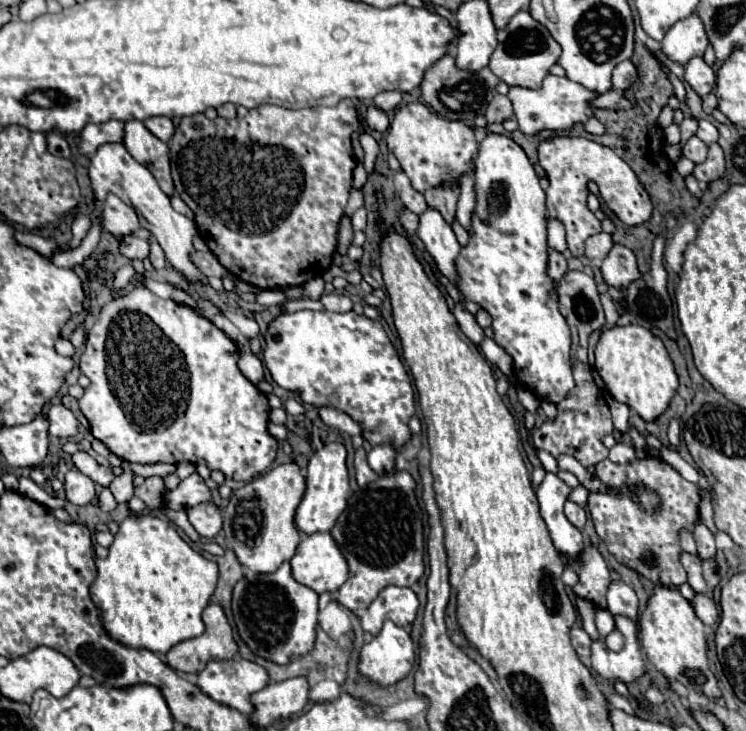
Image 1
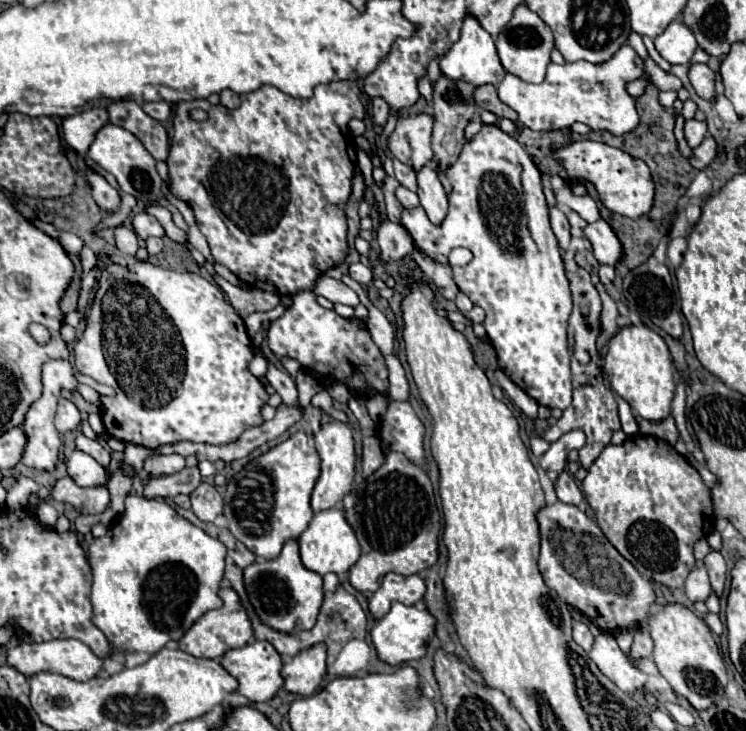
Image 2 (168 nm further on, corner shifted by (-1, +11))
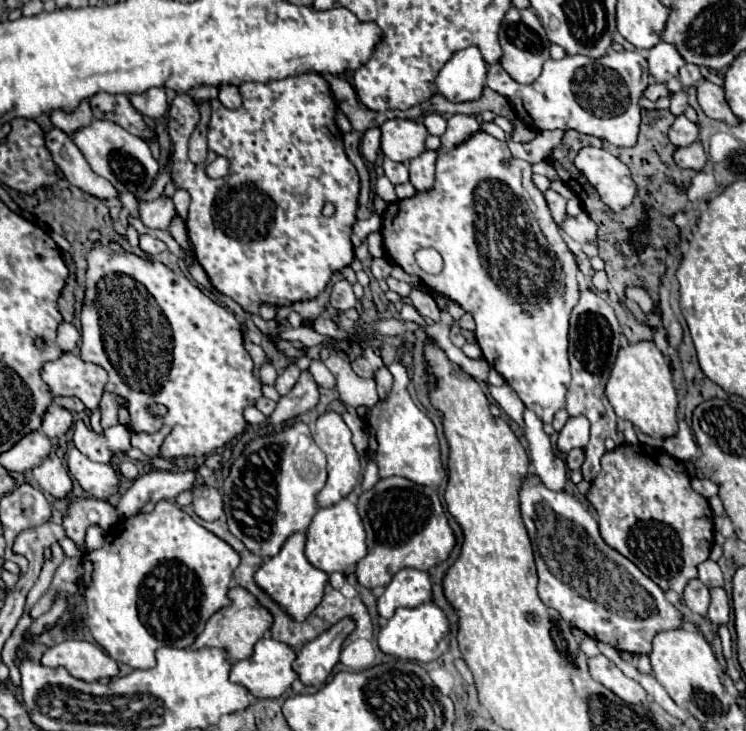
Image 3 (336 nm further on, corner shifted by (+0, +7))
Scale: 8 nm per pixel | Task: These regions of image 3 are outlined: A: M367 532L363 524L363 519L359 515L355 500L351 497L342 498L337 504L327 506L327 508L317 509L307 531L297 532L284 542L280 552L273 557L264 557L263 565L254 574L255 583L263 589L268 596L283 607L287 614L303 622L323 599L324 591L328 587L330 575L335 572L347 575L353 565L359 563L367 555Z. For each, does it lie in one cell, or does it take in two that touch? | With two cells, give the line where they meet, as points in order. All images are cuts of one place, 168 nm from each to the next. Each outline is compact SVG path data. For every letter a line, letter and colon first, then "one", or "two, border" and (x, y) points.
A: two, border (306, 531), (304, 555), (316, 567), (329, 575)

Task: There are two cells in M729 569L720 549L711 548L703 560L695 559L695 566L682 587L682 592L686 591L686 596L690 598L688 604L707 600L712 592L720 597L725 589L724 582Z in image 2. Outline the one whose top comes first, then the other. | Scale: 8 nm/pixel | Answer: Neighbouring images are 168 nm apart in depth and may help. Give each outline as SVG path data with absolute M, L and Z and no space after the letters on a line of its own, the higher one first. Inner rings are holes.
M711 548L711 550L708 551L708 554L704 557L703 561L707 568L713 594L720 597L725 589L724 582L727 579L727 571L730 567L728 567L726 561L724 560L720 549Z
M695 559L695 566L686 577L685 585L682 587L682 592L686 591L686 596L690 598L688 604L696 601L705 601L711 595L712 587L707 573L706 565L703 560Z

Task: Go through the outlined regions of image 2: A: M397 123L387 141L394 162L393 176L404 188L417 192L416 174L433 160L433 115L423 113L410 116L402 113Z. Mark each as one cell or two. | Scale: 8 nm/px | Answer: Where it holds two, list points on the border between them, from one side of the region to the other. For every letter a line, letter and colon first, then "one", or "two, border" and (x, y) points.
A: two, border (393, 159), (399, 159), (409, 165), (416, 173)

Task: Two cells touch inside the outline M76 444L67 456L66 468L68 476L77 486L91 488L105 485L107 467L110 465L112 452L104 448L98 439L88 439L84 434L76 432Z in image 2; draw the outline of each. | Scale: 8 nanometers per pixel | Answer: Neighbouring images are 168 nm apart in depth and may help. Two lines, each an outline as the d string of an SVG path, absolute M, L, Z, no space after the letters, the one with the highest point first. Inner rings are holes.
M76 432L75 436L76 435L78 438L76 438L76 444L73 445L73 448L89 454L98 464L101 464L103 468L107 468L110 465L110 459L113 453L107 450L107 448L104 448L104 446L98 442L98 439L88 439L80 432Z
M72 448L67 456L66 468L68 476L77 486L91 488L105 485L107 482L107 468L98 464L92 456L78 449Z

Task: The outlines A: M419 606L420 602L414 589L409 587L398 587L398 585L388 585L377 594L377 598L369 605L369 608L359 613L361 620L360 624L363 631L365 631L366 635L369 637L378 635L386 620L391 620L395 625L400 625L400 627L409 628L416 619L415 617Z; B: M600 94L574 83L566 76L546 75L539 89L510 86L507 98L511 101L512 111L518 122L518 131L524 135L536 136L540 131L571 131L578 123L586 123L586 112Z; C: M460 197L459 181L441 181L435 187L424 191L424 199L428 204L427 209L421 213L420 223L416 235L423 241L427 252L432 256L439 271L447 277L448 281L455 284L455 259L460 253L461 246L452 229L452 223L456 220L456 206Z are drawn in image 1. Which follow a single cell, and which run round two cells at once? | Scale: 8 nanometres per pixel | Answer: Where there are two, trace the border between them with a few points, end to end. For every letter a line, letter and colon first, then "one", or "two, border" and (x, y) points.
A: one
B: one
C: two, border (428, 206), (433, 206), (451, 224)

